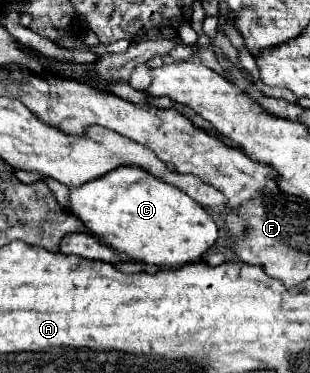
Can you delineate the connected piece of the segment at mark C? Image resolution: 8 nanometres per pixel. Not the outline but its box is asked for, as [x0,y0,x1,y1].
[70,167,218,269]

